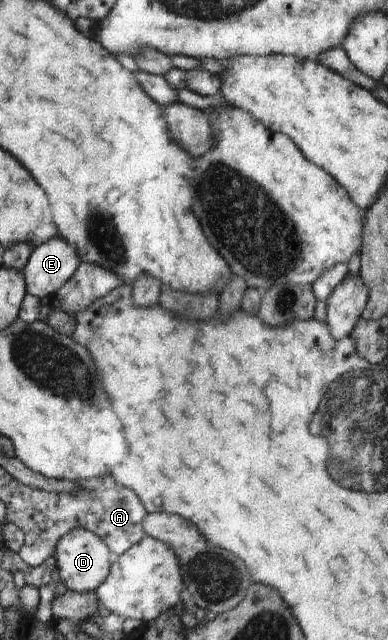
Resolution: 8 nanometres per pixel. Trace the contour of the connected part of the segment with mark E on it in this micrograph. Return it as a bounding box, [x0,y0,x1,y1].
[22,235,80,302]

